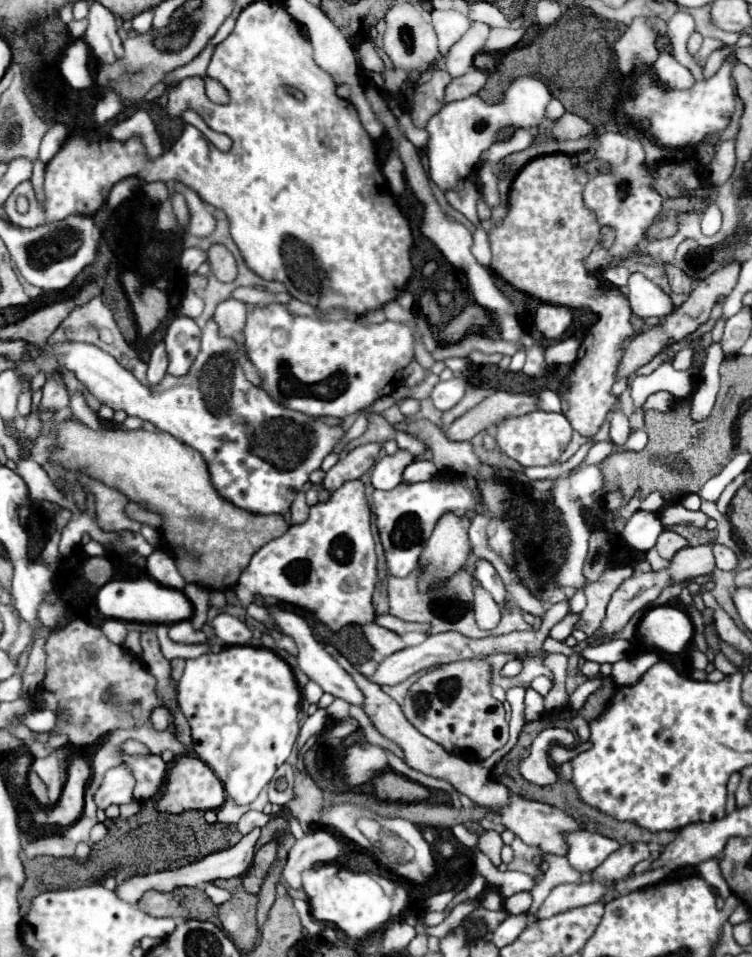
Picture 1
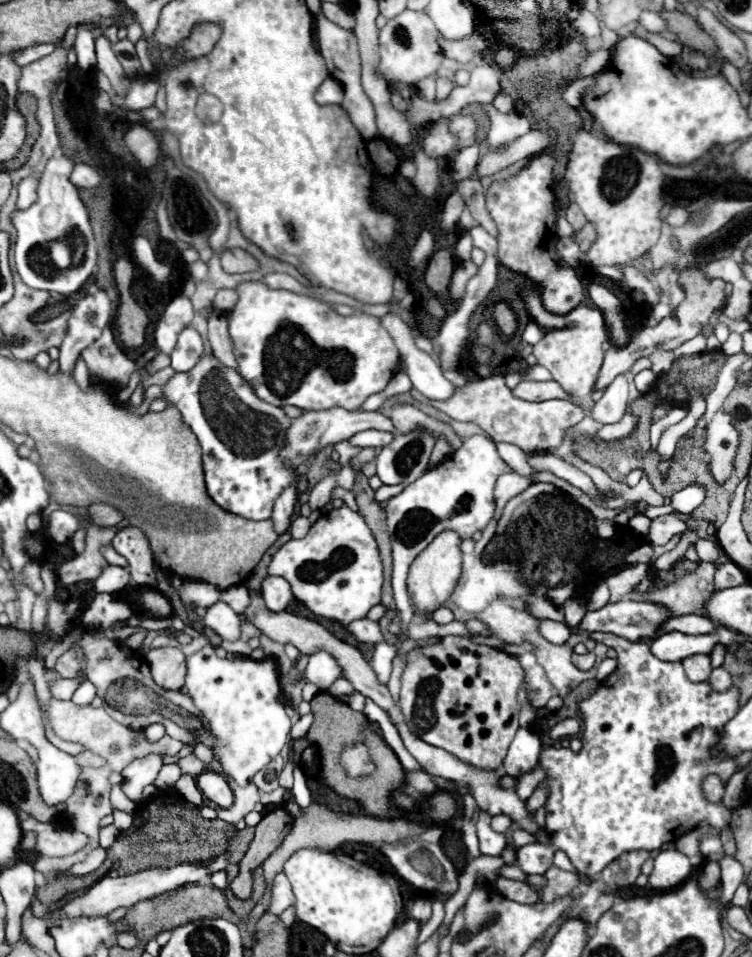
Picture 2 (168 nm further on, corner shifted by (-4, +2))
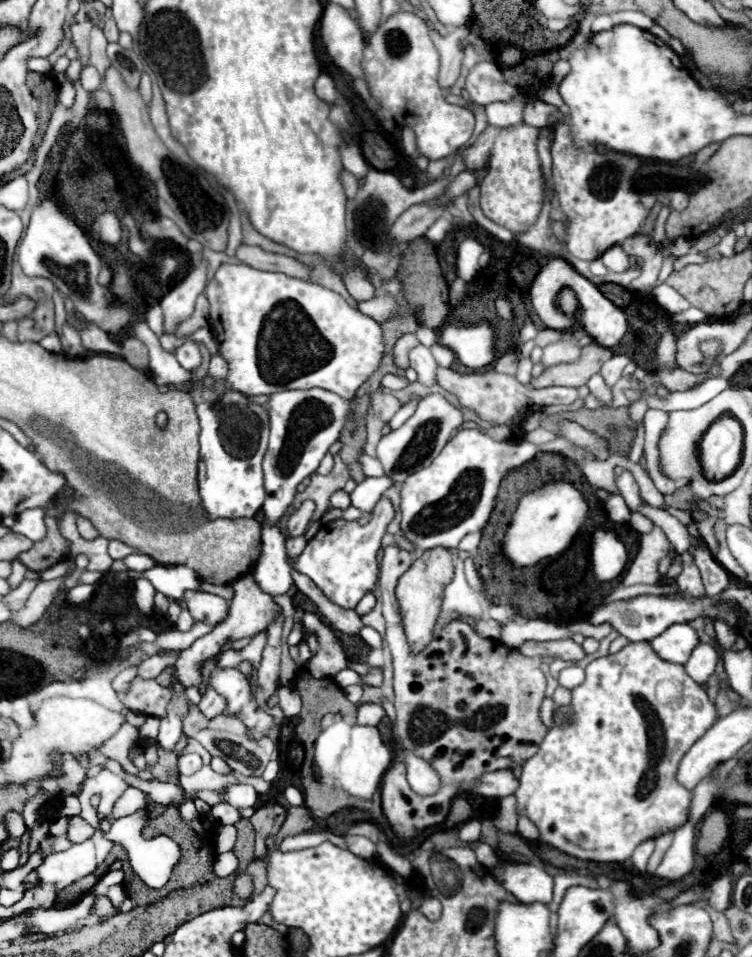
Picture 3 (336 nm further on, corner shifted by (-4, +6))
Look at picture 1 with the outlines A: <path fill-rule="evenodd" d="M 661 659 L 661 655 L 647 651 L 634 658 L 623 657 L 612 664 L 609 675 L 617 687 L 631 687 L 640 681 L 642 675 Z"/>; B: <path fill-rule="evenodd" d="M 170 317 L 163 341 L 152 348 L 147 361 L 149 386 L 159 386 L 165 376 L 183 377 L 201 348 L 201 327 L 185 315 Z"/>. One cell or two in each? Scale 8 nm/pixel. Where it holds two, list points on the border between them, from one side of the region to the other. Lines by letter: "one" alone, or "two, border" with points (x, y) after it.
A: one
B: two, border (163, 341), (168, 362), (166, 367), (167, 375)

